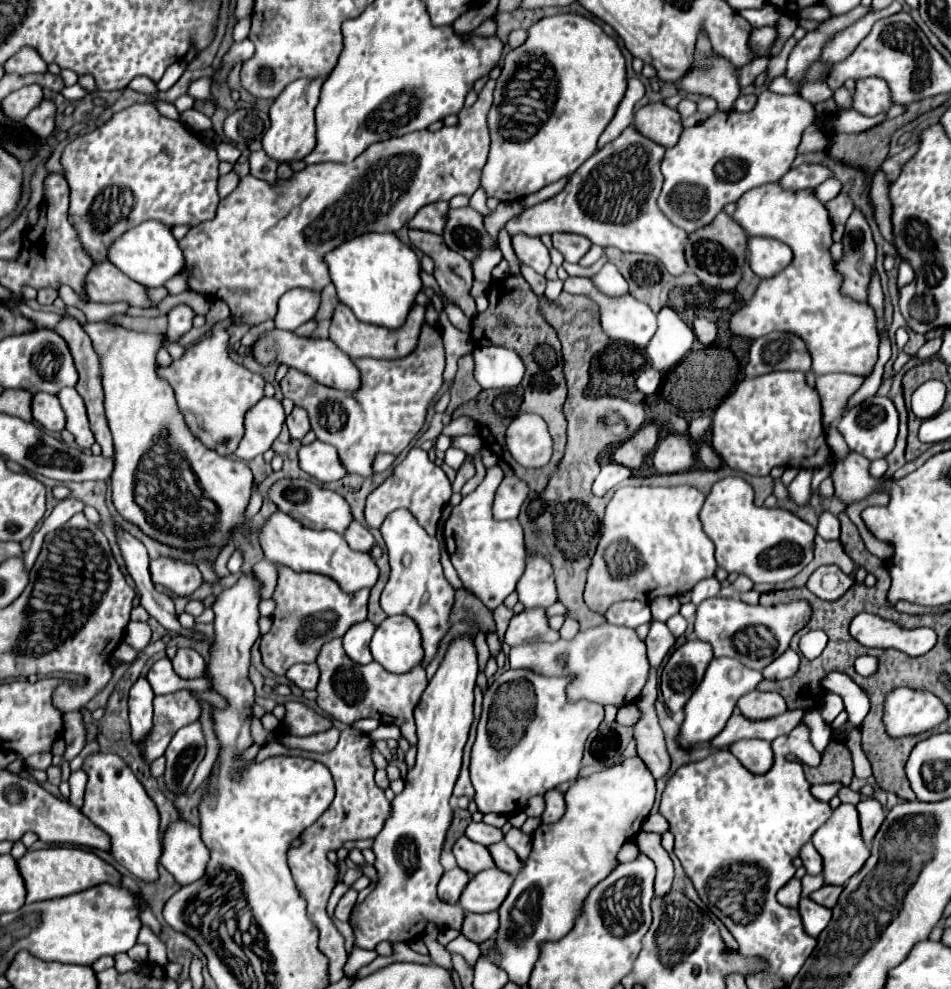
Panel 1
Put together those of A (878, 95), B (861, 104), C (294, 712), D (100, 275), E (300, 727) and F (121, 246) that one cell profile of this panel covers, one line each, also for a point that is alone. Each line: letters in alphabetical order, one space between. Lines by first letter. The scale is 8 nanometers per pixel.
A B
C E
D
F

